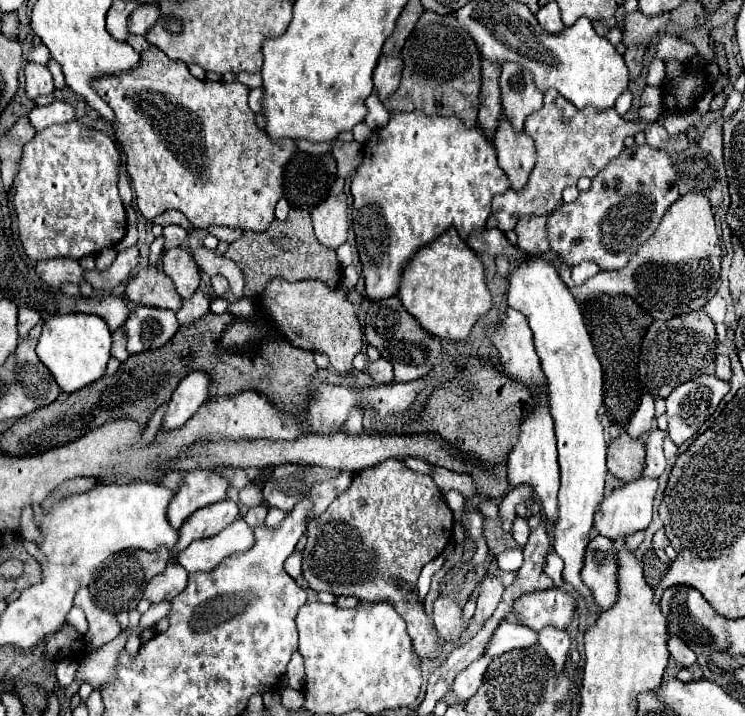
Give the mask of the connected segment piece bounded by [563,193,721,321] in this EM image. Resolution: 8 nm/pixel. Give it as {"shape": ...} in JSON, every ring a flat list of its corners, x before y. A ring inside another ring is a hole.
{"shape":[[687,193,679,197,663,215,657,231,649,237,645,245,637,249,637,253,631,257,631,263,619,271,599,271,595,277,587,279,581,287,575,287,571,281,571,269,563,267,563,281,575,295,579,303,585,303,587,299,595,295,629,295,633,297,653,319,667,321,675,315,687,315,691,311,699,311,705,307,705,303,717,293,719,287,719,265,721,265,721,243,717,235,717,225,713,217,711,203,701,193]]}

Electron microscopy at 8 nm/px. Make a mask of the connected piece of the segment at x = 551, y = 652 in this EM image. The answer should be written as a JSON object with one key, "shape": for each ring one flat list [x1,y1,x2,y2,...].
{"shape":[[547,627,539,631,539,645,545,649,547,657,551,659,557,675,563,671,567,657,569,657,569,635,567,631,559,631,555,627]]}

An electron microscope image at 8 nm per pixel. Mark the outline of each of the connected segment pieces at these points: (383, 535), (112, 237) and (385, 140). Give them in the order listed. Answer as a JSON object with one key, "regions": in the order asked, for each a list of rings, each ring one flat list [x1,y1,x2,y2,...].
{"regions":[[[385,459,375,467,355,473,351,485,335,497,335,511,331,507,307,523,307,547,303,551,303,577,315,591,327,591,335,597,355,597,367,603,389,603,407,623,407,633,413,639,415,651,421,659,435,661,443,653,443,645,435,627,431,625,423,603,417,597,417,579,425,563,435,559,451,539,453,513,447,507,443,493,425,473,407,469,397,459]],[[69,121,61,125,51,125,39,131,25,147,19,161,19,173,13,181,11,195,13,207,19,221,19,237,25,253,33,261,69,257,81,259,85,255,97,255,107,247,115,247,125,231,125,207,117,191,117,167,119,153,115,141,93,127,87,127,79,121]],[[423,111,391,113,387,127,373,133,369,141,371,151,365,153,363,165,357,169,351,181,353,195,353,231,357,239,359,257,363,263,365,291,371,299,385,299,397,295,399,271,415,255,415,251,433,239,437,239,451,225,461,239,467,239,473,229,485,227,491,215,491,199,507,191,509,179,497,165,493,143,479,131,479,127,467,129,457,117,425,115]]]}

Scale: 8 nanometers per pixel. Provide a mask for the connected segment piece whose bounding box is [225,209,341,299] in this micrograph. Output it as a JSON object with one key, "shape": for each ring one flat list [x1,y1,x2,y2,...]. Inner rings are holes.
{"shape":[[291,209,289,217,285,221,275,219,265,233,243,231,241,239,237,239,235,243,229,245,225,257,235,261,241,267,241,271,245,275,245,283,247,283,245,289,243,289,243,297,247,297,247,299,257,299,265,291,267,283,275,277,281,277,281,279,287,279,287,281,319,279,319,281,327,283,329,287,337,287,339,281,341,281,341,269,339,269,335,251,327,249,327,247,321,247,321,243,313,235,311,215,303,209],[281,235,293,237,301,247,297,247,293,251,281,251,279,247,275,247,271,243,271,239,281,237]]}

